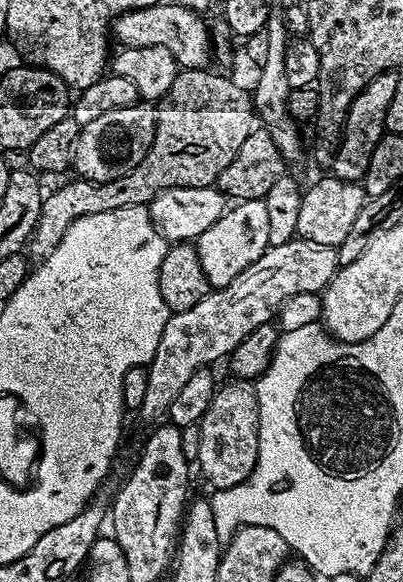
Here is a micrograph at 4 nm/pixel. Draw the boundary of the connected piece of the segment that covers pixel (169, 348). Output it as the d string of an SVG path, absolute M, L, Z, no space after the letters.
M295 237L290 242L276 244L268 247L232 284L211 289L210 293L200 300L200 304L192 304L188 312L171 314L168 324L164 324L164 332L160 332L160 344L156 347L156 356L152 356L148 367L148 389L144 395L144 404L136 411L137 417L142 417L149 424L165 419L170 413L172 400L184 388L186 381L198 370L213 367L213 362L218 362L229 356L256 328L267 325L281 310L282 305L292 296L300 296L300 292L318 294L325 290L326 285L334 278L338 270L337 249L328 244L312 244L312 240Z

